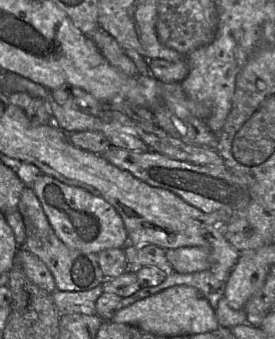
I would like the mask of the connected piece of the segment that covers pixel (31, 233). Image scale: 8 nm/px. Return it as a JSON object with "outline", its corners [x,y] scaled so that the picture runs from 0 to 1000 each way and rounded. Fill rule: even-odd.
{"outline":[[[113,549],[87,555],[65,617],[84,640],[95,687],[95,711],[80,729],[167,779],[196,814],[207,855],[313,858],[375,835],[382,814],[360,785],[353,749],[265,735],[211,702]]]}

